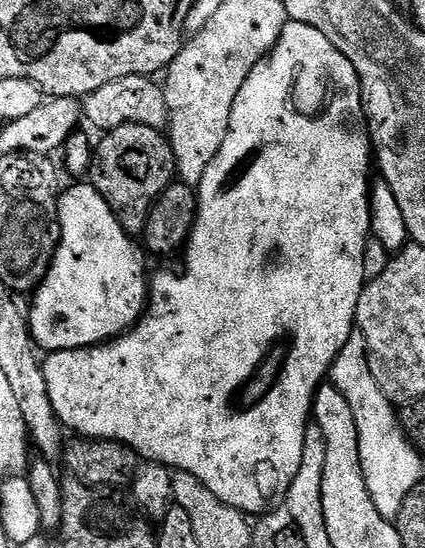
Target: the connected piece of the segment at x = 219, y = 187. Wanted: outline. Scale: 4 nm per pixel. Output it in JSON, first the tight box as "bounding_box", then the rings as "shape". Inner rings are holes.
{"bounding_box":[43,21,373,517],"shape":[[[289,21],[271,54],[251,70],[249,77],[245,77],[245,85],[241,93],[237,93],[237,101],[233,101],[229,133],[225,133],[225,141],[221,149],[217,149],[217,157],[213,157],[197,188],[199,208],[185,248],[187,260],[183,263],[183,275],[159,271],[150,276],[145,314],[125,334],[99,343],[96,347],[56,351],[46,356],[43,372],[60,423],[68,432],[75,431],[71,433],[76,436],[84,439],[113,439],[116,443],[130,447],[136,456],[144,460],[161,463],[175,471],[193,473],[193,477],[197,477],[197,481],[201,481],[201,485],[205,485],[205,489],[209,489],[213,497],[221,497],[225,505],[242,511],[248,517],[263,515],[274,507],[282,508],[289,493],[289,485],[293,485],[293,477],[297,477],[297,469],[301,469],[301,453],[305,449],[305,433],[312,418],[311,406],[317,389],[330,376],[331,367],[337,361],[337,353],[345,349],[345,341],[349,341],[351,332],[356,330],[357,301],[361,301],[365,286],[365,249],[371,235],[369,192],[372,182],[373,148],[363,113],[363,94],[357,69],[349,65],[349,57],[341,54],[333,41],[329,41],[329,37],[321,33],[321,29]],[[279,331],[291,331],[291,335],[295,335],[295,351],[291,351],[291,363],[287,363],[287,375],[283,375],[283,383],[279,383],[279,387],[275,387],[275,391],[267,395],[267,403],[263,403],[263,407],[255,407],[255,411],[247,411],[247,415],[231,415],[231,411],[227,411],[227,395],[231,395],[232,389],[239,387],[239,383],[243,383],[243,379],[251,375],[251,367],[259,363],[259,355],[267,351],[267,343],[271,343],[271,339],[275,339]]]}

